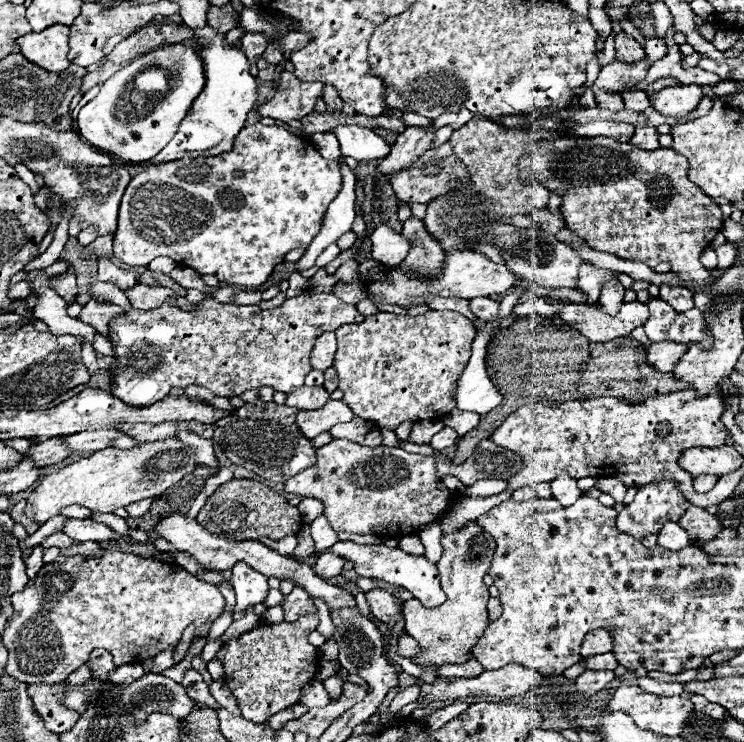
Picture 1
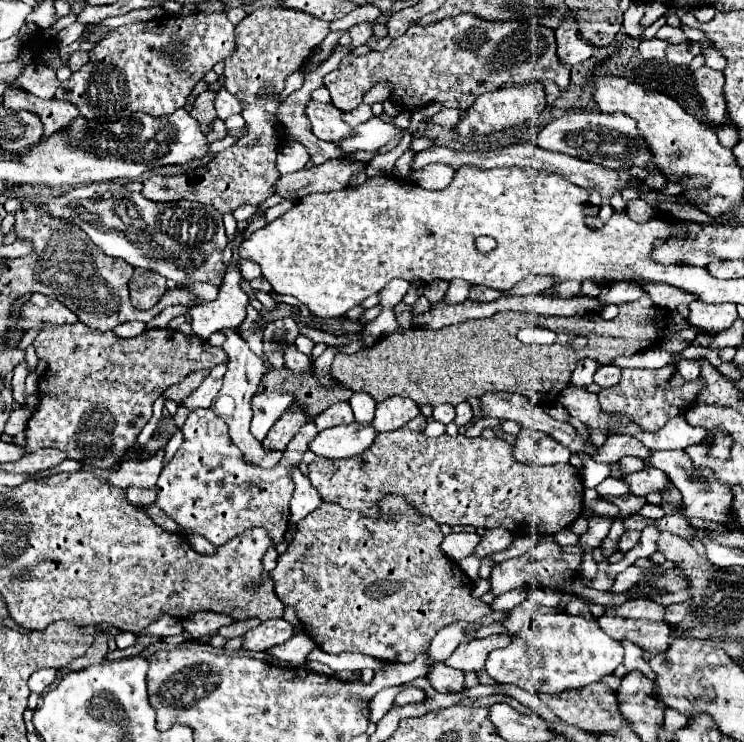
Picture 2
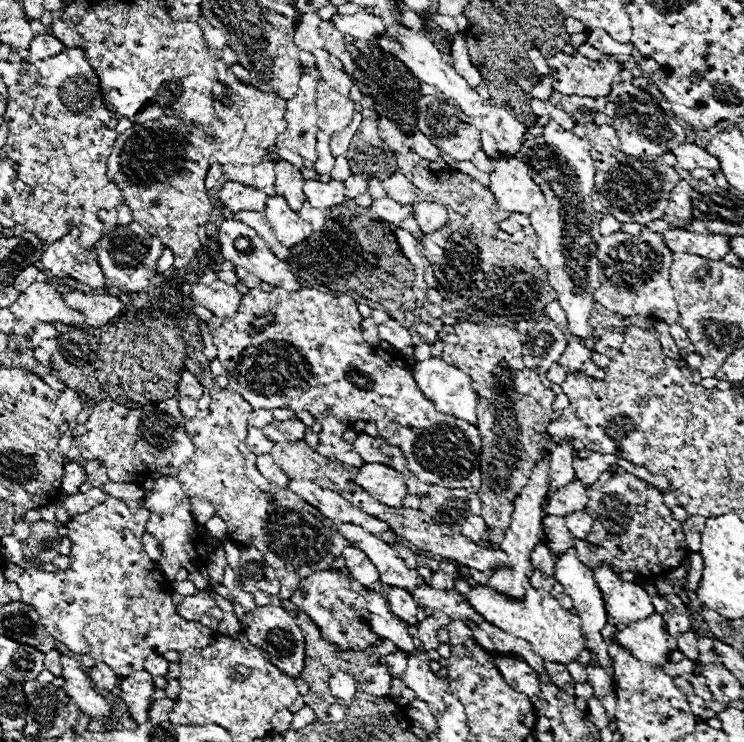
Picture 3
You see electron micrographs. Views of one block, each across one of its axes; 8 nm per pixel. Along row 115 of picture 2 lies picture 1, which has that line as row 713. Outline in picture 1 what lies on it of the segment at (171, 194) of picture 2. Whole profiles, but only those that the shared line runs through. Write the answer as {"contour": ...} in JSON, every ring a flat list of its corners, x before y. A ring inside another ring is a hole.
{"contour":[[302,616,296,622,260,624,218,650,216,658,222,660,226,670,224,682,236,696,238,708,246,720,262,724,300,700,302,688,314,680,320,660,318,648,308,644,308,634,316,626,318,616]]}

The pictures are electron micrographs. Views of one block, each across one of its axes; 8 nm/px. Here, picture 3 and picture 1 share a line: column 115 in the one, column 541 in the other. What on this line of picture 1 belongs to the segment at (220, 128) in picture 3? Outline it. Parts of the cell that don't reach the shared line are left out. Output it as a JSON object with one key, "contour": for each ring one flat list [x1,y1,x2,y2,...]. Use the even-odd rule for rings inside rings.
{"contour":[[566,134,564,138,558,138,552,146,536,146,536,150,528,156,524,156,520,160,520,170,522,170,522,180,528,178,528,180,538,180,542,182,550,192,558,192,562,194,562,214,564,214,564,220,566,220,566,226,574,232,578,232,588,244,590,248,594,250,602,250,602,252,608,252,608,254,614,254,618,258,624,258,624,260,632,260,632,262,644,262,648,264,650,268,654,268,656,264,660,262,670,262,672,264,672,272,676,272,682,280,686,282,692,282,698,284,698,286,706,286,708,280,714,280,708,270,700,264,698,256,700,252,714,240,714,236,720,232,722,228,722,210,716,202,710,200,710,196,706,196,696,184,690,184,688,180,688,164,686,164,686,158,680,156,678,152,674,152,672,148,658,148,658,150,642,150,638,146,632,146,628,142,616,142,614,138,586,138,586,140,580,140,580,138,574,138,570,134]]}

